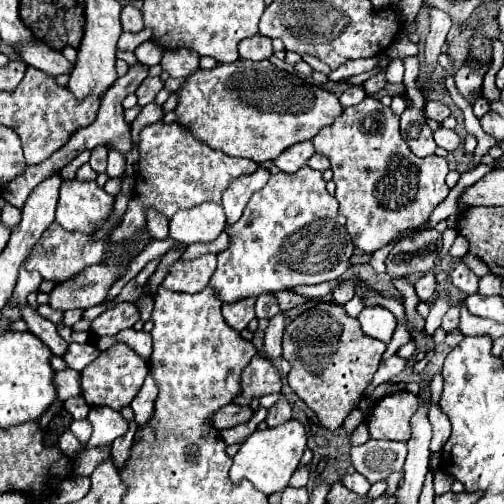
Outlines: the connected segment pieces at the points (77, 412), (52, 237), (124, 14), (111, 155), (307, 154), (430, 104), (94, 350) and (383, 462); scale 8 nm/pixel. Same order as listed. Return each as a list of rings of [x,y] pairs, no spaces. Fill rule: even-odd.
[[[76,395],[76,397],[66,399],[66,401],[62,403],[62,407],[64,407],[74,419],[86,419],[86,417],[88,417],[88,411],[90,411],[90,407],[88,407],[88,403],[84,401],[82,395]]]
[[[54,221],[44,231],[42,239],[36,243],[36,247],[32,249],[32,253],[28,255],[28,259],[26,259],[24,265],[26,265],[28,271],[38,271],[44,279],[52,279],[56,283],[62,283],[66,279],[74,277],[76,273],[80,273],[84,267],[94,265],[94,263],[100,263],[104,259],[104,243],[106,243],[106,239],[96,241],[96,243],[92,243],[90,239],[92,239],[90,235],[78,233],[78,231],[64,231],[64,227],[60,227]],[[44,249],[54,249],[54,253],[52,255],[46,255]]]
[[[126,5],[121,11],[120,21],[123,31],[137,33],[144,29],[142,13],[133,5]]]
[[[110,149],[108,151],[106,173],[109,178],[121,178],[125,171],[125,157],[118,151]]]
[[[302,141],[286,149],[278,159],[274,159],[274,165],[284,173],[296,173],[296,169],[304,167],[308,159],[314,155],[314,147],[310,141]]]
[[[428,100],[425,104],[425,114],[437,123],[442,123],[450,115],[450,109],[444,107],[440,101]]]
[[[70,343],[68,347],[68,353],[64,355],[64,361],[68,363],[70,369],[76,369],[76,371],[82,371],[88,363],[92,363],[102,351],[98,349],[98,345],[94,343]]]
[[[370,439],[360,447],[350,449],[354,469],[370,483],[386,479],[392,471],[400,471],[406,461],[406,443]]]

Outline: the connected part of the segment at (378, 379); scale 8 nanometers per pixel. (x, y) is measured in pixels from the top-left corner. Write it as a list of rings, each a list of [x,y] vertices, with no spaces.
[[[394,355],[390,359],[384,361],[384,363],[380,364],[377,372],[374,374],[370,385],[368,385],[366,391],[364,391],[364,393],[362,394],[362,399],[367,397],[374,390],[374,387],[384,382],[388,382],[392,377],[403,371],[407,363],[408,360]]]

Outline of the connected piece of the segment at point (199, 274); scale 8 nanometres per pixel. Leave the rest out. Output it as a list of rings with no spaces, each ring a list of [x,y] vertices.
[[[206,253],[194,261],[186,261],[186,263],[176,261],[170,267],[170,273],[162,281],[162,285],[172,291],[180,291],[180,293],[198,293],[208,285],[214,269],[216,269],[214,253]]]

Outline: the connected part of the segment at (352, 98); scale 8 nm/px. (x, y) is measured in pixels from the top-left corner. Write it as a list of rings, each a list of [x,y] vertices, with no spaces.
[[[350,85],[340,95],[340,103],[342,103],[342,107],[350,107],[350,105],[358,105],[364,97],[366,97],[366,91],[362,89],[362,85]]]

